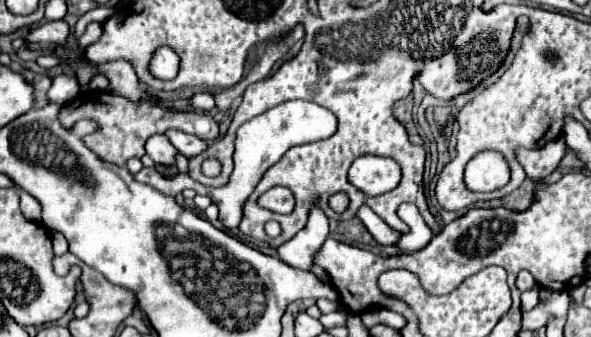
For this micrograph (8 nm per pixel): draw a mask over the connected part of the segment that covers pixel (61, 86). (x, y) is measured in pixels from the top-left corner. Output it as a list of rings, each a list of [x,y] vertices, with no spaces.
[[[58,75],[54,77],[54,83],[48,91],[48,99],[52,103],[58,103],[58,105],[66,105],[68,101],[72,101],[76,95],[80,93],[80,85],[76,81],[76,77],[72,75]]]

